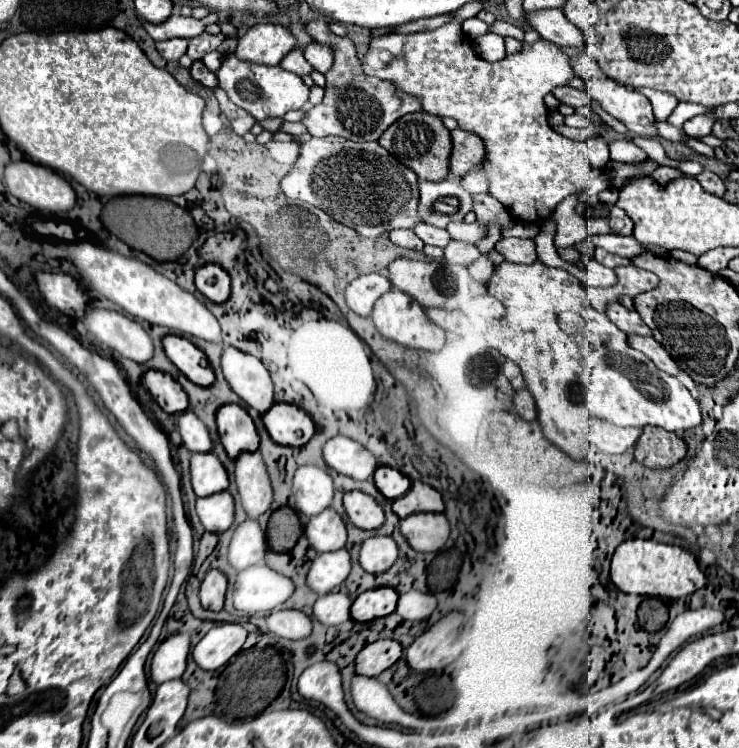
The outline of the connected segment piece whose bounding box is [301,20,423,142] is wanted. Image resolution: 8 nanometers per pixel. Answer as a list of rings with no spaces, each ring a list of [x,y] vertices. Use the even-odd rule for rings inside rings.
[[[313,20],[307,24],[307,32],[313,40],[333,46],[333,66],[325,74],[327,86],[323,102],[317,106],[307,108],[305,118],[301,124],[307,128],[311,136],[323,138],[323,136],[341,136],[353,142],[367,142],[377,140],[395,120],[409,112],[421,112],[421,102],[417,98],[411,98],[409,94],[403,94],[393,82],[383,82],[381,78],[363,74],[361,60],[357,58],[355,44],[349,36],[335,36],[329,32],[325,20]]]

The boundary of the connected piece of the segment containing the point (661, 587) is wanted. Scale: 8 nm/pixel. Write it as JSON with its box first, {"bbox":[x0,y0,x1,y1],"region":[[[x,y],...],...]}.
{"bbox":[611,540,707,598],"region":[[[625,540],[613,554],[611,580],[625,594],[657,598],[685,598],[707,582],[691,552],[653,540]]]}

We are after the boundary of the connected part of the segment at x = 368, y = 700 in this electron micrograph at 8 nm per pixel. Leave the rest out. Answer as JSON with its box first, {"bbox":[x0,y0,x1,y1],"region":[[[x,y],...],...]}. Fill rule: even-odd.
{"bbox":[351,674,421,730],"region":[[[359,674],[351,680],[351,696],[357,710],[365,712],[367,716],[385,722],[385,724],[399,724],[403,728],[421,730],[421,718],[407,714],[389,694],[387,686],[377,678],[363,678]]]}

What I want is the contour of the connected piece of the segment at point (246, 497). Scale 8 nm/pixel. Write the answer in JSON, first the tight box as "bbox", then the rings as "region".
{"bbox":[235,452,273,518],"region":[[[243,452],[235,458],[235,484],[241,506],[249,518],[259,518],[273,502],[271,482],[259,452]]]}

